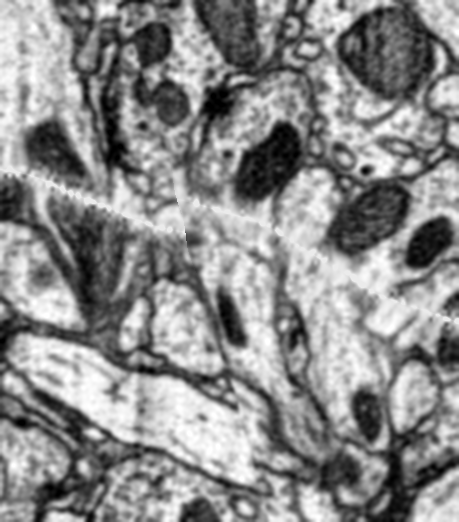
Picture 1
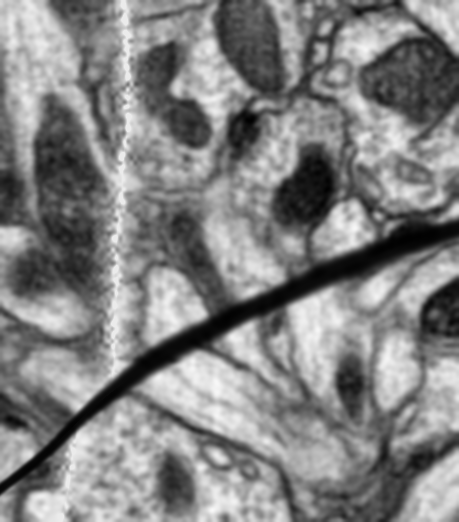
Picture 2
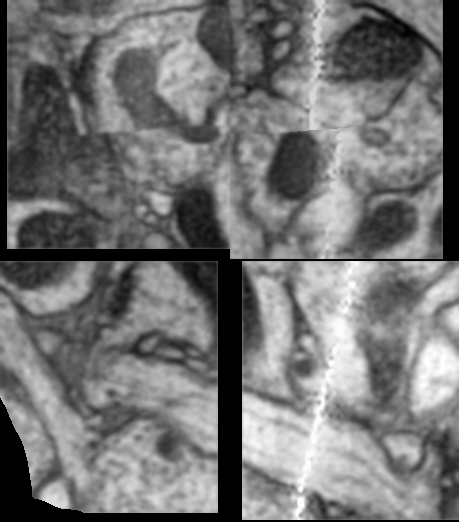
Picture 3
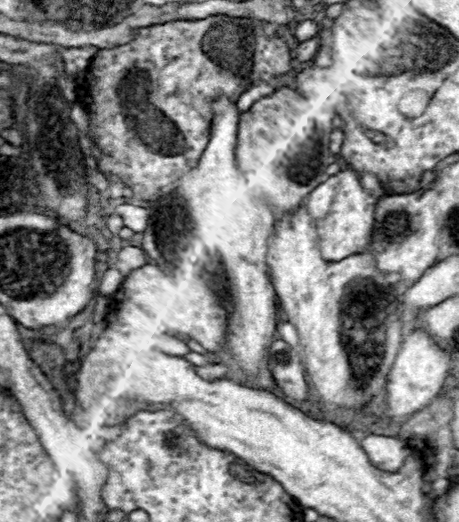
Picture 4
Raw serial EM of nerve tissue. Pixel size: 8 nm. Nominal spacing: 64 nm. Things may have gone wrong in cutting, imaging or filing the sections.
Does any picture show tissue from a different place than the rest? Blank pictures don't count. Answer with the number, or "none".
none

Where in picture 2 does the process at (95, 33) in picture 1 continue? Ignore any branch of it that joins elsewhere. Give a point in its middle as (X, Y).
(93, 76)

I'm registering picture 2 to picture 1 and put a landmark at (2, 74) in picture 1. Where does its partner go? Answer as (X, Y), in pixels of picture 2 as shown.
(13, 85)

